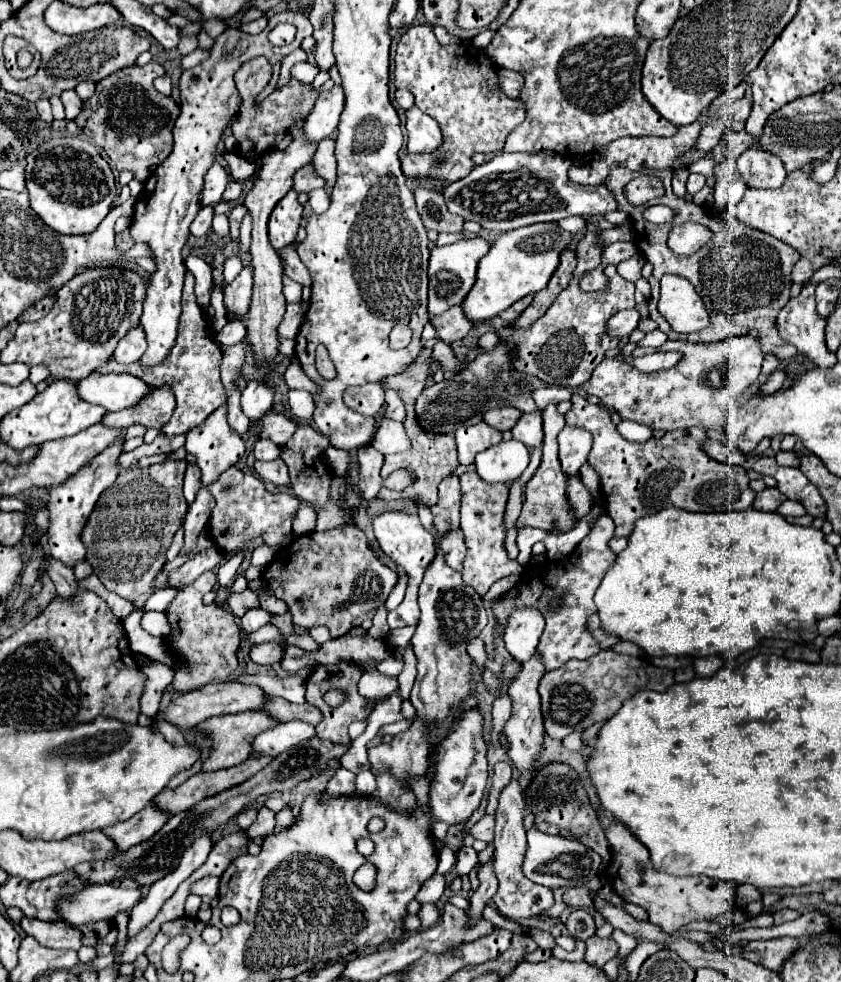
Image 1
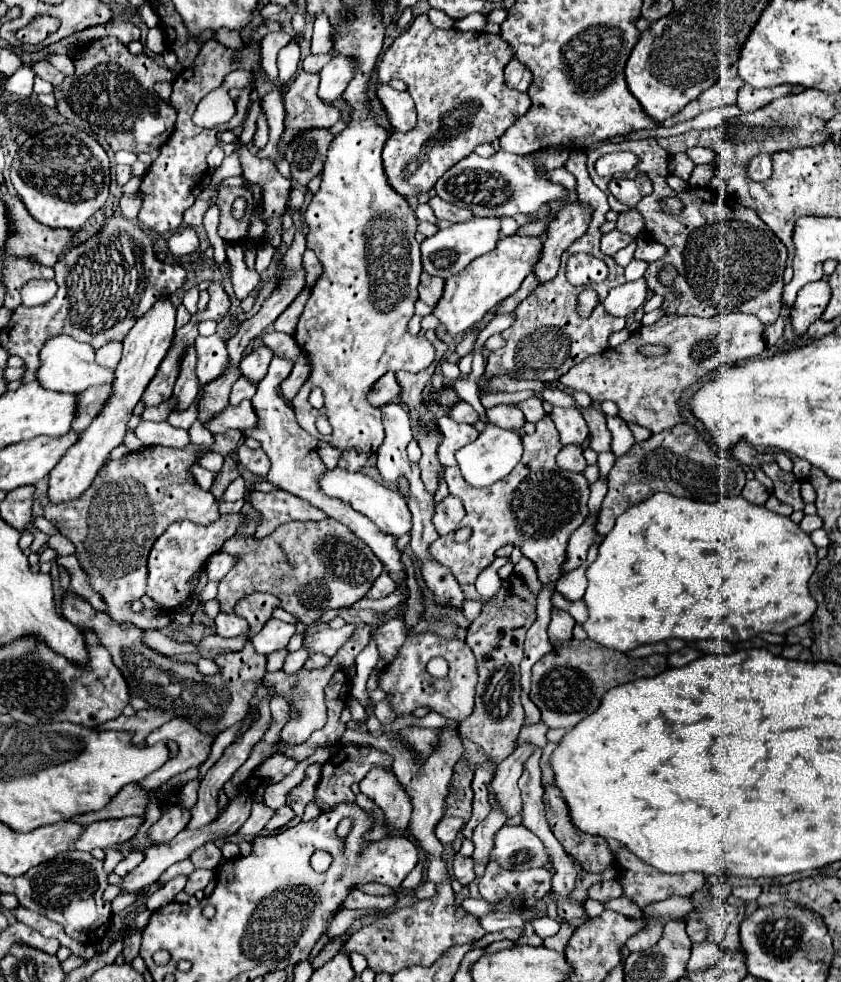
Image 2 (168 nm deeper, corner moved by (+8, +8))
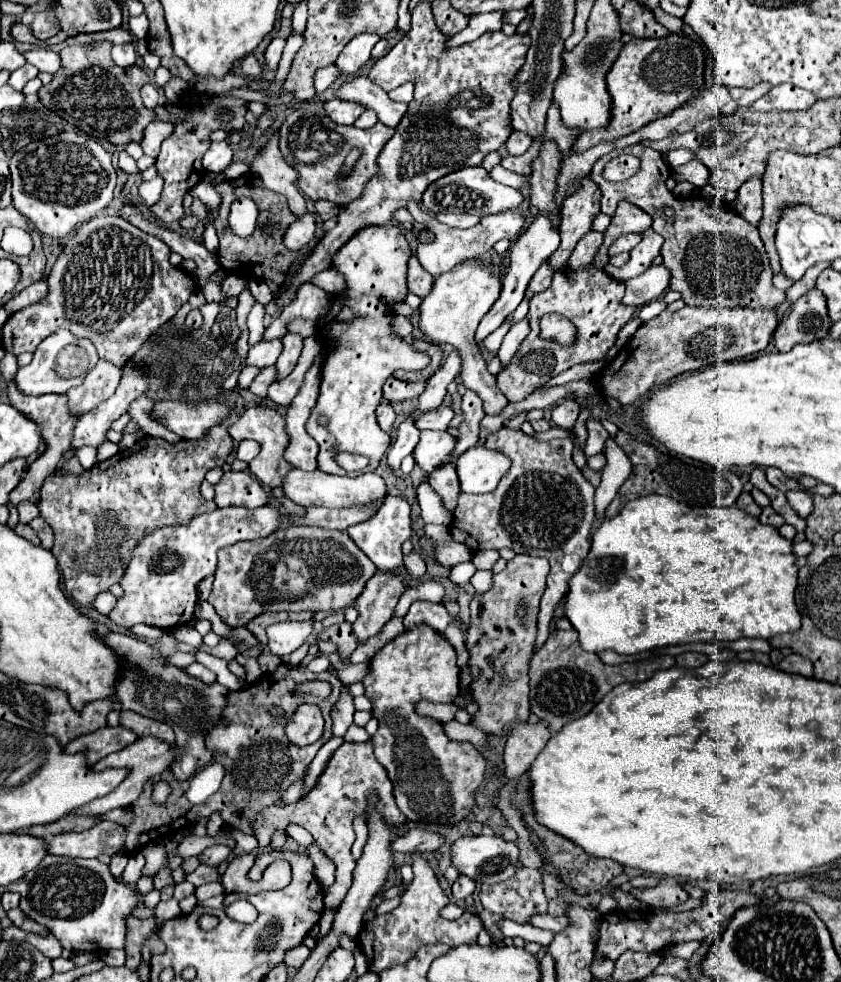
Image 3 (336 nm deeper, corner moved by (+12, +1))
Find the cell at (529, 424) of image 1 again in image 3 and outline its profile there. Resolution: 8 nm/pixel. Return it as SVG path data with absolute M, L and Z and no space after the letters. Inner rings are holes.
M463 261L455 269L439 275L433 283L433 289L427 297L423 297L419 305L419 331L431 341L431 343L449 343L459 353L463 353L463 371L461 371L461 383L465 389L475 391L481 401L487 415L499 413L509 401L495 385L495 375L487 371L487 363L483 363L479 345L475 345L475 329L483 315L493 307L501 293L501 269L497 265L483 265L481 261Z

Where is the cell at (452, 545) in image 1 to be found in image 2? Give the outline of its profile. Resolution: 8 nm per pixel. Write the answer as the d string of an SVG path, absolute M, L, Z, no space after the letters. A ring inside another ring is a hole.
M449 494L443 502L439 502L435 508L435 516L433 516L433 524L435 524L435 530L439 532L439 536L455 532L459 522L463 520L463 514L465 514L465 508L459 498Z

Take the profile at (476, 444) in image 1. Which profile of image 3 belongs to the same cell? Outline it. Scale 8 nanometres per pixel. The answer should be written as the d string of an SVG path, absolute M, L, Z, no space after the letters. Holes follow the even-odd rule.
M421 431L419 443L413 449L413 459L425 473L433 473L443 463L449 463L453 447L455 437L447 431Z

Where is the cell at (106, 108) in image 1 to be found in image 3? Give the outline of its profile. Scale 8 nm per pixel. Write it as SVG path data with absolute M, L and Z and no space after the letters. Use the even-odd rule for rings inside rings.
M101 43L95 49L77 45L65 47L61 51L61 59L61 69L53 75L53 81L39 89L39 101L89 137L109 141L113 145L127 145L131 141L139 143L145 127L153 121L153 111L143 105L139 95L139 89L149 83L145 69L137 65L127 69L117 67L111 59L109 43Z

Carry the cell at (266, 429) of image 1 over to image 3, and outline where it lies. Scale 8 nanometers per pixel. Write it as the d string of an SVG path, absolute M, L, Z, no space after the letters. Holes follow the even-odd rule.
M167 399L155 401L149 417L165 425L169 431L177 433L181 439L201 439L205 435L205 429L221 425L231 411L233 407L225 403L219 405L213 401L201 401L193 405L187 401Z

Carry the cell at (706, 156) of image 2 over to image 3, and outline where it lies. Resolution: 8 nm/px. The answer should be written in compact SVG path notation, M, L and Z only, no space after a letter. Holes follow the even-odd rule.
M675 149L675 151L667 151L663 155L663 159L669 163L669 167L679 167L679 165L683 165L687 161L693 161L695 157L693 157L693 153L689 149Z

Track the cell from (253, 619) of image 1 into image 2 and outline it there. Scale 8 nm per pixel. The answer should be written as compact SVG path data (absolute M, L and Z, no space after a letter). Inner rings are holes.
M217 614L217 618L215 618L215 628L217 628L217 634L219 636L225 636L225 638L229 638L229 636L239 636L239 634L243 634L243 632L247 632L249 630L249 626L247 626L247 620L245 618L239 618L237 614Z

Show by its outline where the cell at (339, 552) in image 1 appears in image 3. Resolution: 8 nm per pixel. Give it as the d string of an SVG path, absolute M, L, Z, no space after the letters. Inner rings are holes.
M287 527L269 537L221 549L209 603L231 627L241 627L255 615L271 611L337 611L355 603L373 573L375 565L347 531Z

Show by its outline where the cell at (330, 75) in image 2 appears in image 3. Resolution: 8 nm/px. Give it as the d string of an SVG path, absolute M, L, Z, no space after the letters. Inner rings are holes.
M359 33L355 35L347 45L345 49L341 51L339 59L337 59L337 67L341 69L341 75L347 77L347 75L353 75L355 71L359 71L371 57L371 49L375 47L375 43L379 41L381 37L375 35L375 33Z

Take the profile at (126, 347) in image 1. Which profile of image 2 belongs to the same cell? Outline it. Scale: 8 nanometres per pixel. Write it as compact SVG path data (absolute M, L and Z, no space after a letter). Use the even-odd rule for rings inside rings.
M107 342L97 350L97 362L105 368L117 368L123 352L123 342Z

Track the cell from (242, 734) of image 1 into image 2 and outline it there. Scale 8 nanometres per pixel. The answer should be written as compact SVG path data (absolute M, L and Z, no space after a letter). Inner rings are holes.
M173 718L171 722L163 724L161 728L157 728L155 732L151 732L147 736L145 744L167 742L167 740L175 740L179 744L179 756L169 758L167 764L163 764L159 770L155 770L153 774L149 774L147 778L143 778L139 782L147 790L157 790L167 780L175 778L177 774L183 774L183 772L187 772L191 768L201 766L209 758L211 746L213 746L213 736L203 734L187 718Z

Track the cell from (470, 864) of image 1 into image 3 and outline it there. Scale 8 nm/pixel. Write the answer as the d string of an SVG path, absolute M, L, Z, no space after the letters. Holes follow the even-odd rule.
M459 875L459 879L455 881L455 885L451 889L453 889L453 897L455 899L467 899L475 891L475 881L469 879L469 877L465 879L463 875Z

